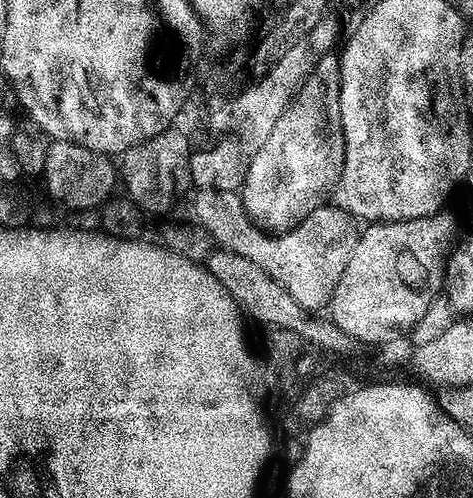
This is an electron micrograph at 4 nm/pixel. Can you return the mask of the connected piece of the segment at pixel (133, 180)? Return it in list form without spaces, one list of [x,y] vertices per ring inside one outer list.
[[[176,128],[163,130],[149,141],[129,148],[121,155],[121,186],[126,197],[130,198],[140,210],[151,214],[163,214],[175,201],[179,194],[192,185],[191,156],[193,145]]]

